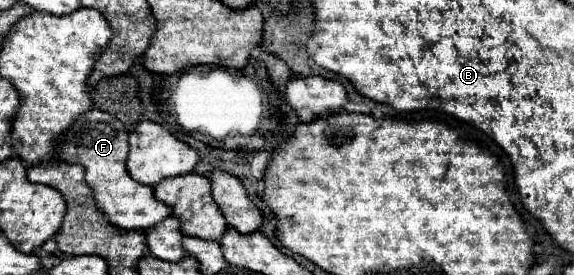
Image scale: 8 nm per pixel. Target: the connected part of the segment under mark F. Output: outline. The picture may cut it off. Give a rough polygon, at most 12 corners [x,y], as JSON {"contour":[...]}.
{"contour":[[89,110],[57,156],[85,166],[105,218],[147,230],[173,210],[127,170],[125,124]]}

